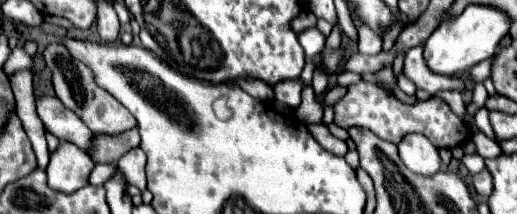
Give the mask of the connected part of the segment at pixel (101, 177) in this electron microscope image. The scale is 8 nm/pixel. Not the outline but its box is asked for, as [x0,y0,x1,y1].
[89,164,117,186]

